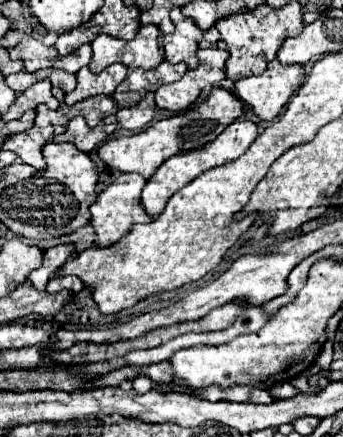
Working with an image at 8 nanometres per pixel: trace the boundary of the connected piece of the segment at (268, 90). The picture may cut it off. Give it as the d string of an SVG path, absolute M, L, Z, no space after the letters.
M273 59L263 75L251 75L235 81L235 95L265 121L271 121L287 105L289 97L303 83L301 65L281 65Z

